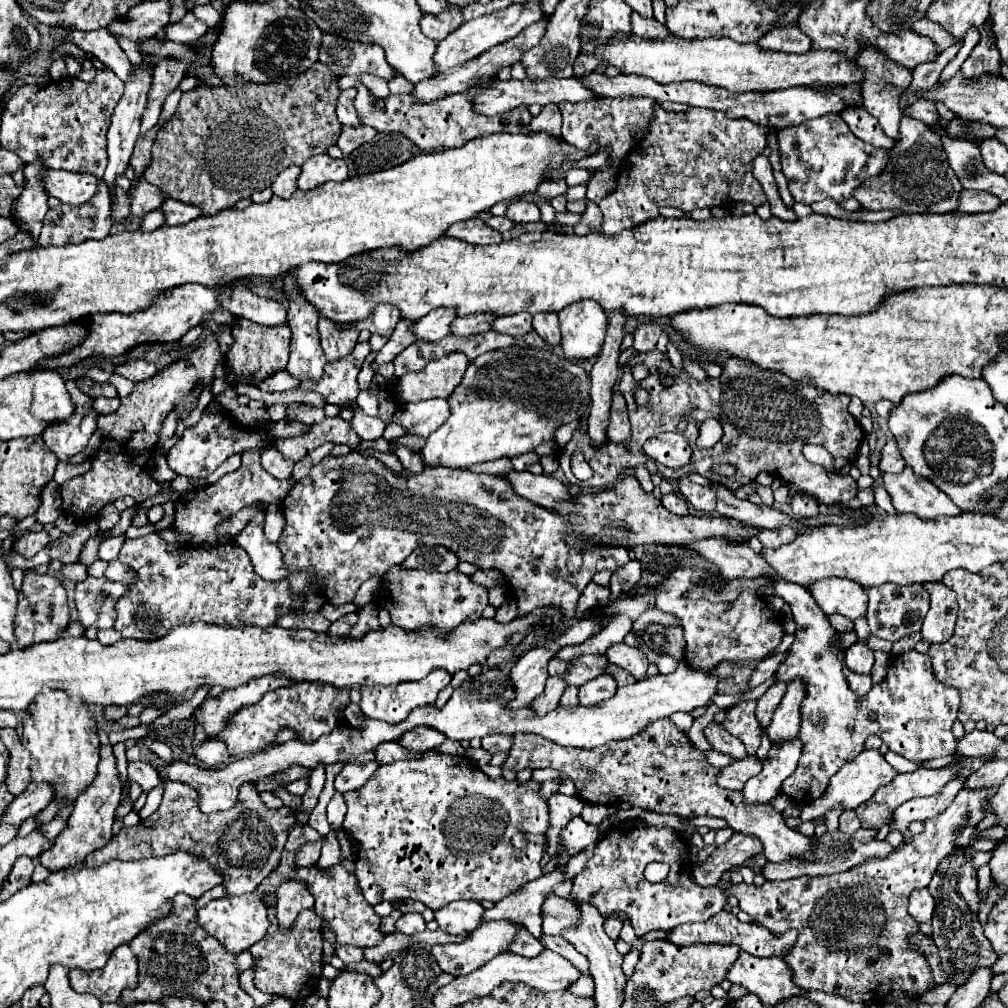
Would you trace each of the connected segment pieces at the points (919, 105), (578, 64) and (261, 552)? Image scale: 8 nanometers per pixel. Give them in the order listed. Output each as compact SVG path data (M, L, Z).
M926 99L914 101L910 107L906 107L906 111L910 111L910 115L914 115L914 119L920 119L924 123L934 125L938 121L938 109L934 103L926 103Z
M581 53L579 54L579 56L576 58L574 62L574 65L573 65L574 74L576 77L580 77L585 72L592 72L598 66L601 66L601 65L602 65L601 60L594 54L584 55Z
M258 511L250 523L234 537L234 543L240 545L252 559L254 571L266 581L286 579L288 571L282 567L282 553L276 543L270 543L264 535L264 513Z

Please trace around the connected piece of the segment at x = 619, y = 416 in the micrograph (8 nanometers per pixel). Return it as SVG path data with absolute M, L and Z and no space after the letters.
M614 391L610 419L608 419L608 427L606 427L606 437L612 443L626 441L630 437L630 428L626 400L620 391Z

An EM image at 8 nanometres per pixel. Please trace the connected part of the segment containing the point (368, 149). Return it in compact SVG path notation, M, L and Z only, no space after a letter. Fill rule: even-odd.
M378 133L374 141L358 147L350 157L346 157L348 165L348 175L358 175L358 173L374 173L374 171L384 171L392 169L414 155L418 155L420 149L400 133Z

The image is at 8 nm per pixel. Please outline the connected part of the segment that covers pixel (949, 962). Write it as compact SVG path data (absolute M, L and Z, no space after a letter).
M986 812L982 823L978 823L976 827L976 833L970 837L970 843L964 845L964 847L958 847L954 851L954 859L948 859L944 857L934 875L932 875L932 881L928 885L934 901L936 901L936 911L934 911L934 917L932 917L932 937L934 937L934 943L938 947L938 953L940 953L940 961L942 961L942 969L948 973L948 981L954 981L954 975L958 973L970 973L978 967L978 961L980 961L980 967L990 967L992 965L992 959L988 957L980 957L976 953L972 953L972 947L978 945L978 947L988 947L988 951L994 951L990 947L990 941L984 937L984 929L982 925L978 923L978 893L976 893L976 887L978 887L978 881L976 881L976 869L972 865L972 855L966 853L968 847L974 845L974 841L980 837L980 833L984 829L990 829L996 825L996 815L992 815L991 812Z

